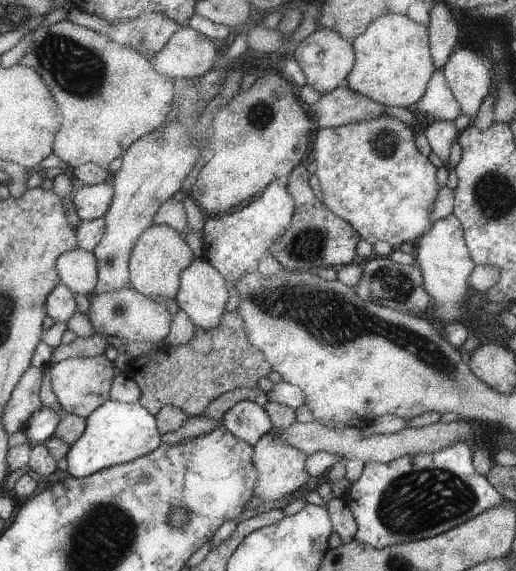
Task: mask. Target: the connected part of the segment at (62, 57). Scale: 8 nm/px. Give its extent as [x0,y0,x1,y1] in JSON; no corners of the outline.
[19,19,174,170]

